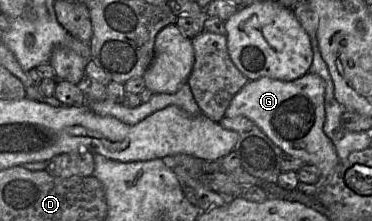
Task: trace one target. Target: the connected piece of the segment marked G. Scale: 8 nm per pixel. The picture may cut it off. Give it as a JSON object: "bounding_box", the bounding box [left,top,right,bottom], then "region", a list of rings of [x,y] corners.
{"bounding_box":[225,72,341,181],"region":[[[308,72],[293,81],[282,81],[261,77],[249,82],[233,97],[225,117],[245,116],[255,123],[284,153],[303,160],[306,165],[315,166],[321,174],[321,181],[333,174],[341,162],[331,139],[324,133],[325,122],[325,88],[324,79],[318,74]]]}

